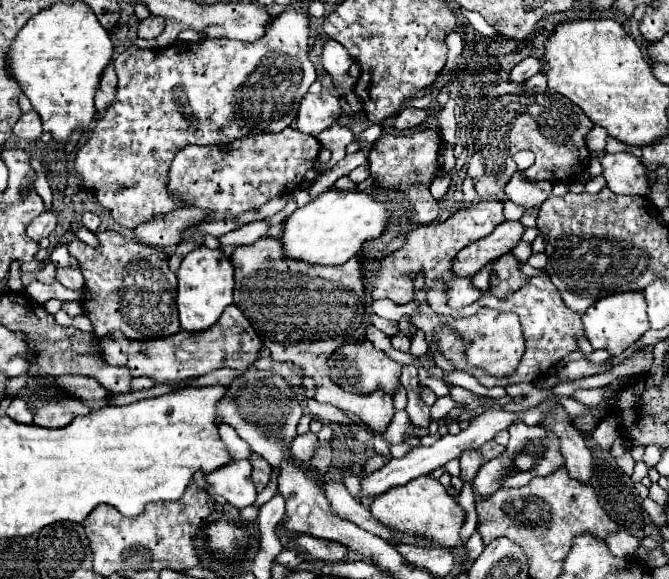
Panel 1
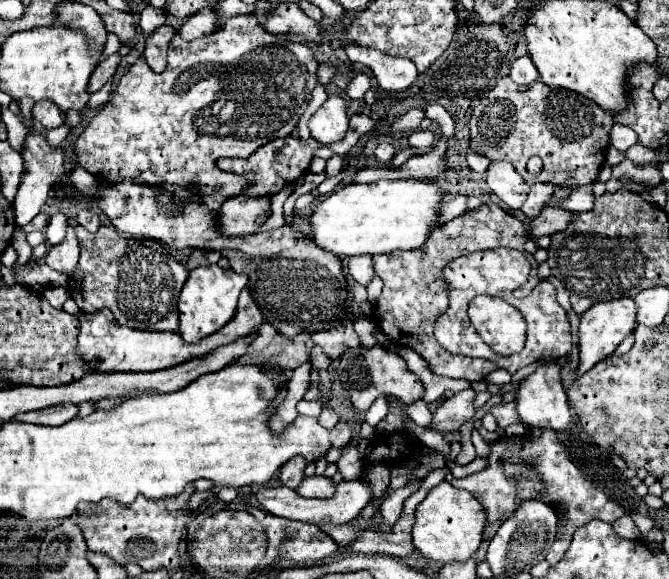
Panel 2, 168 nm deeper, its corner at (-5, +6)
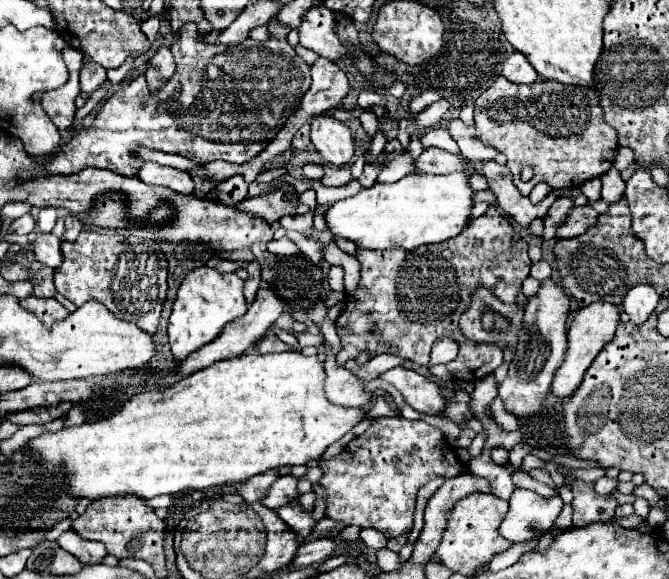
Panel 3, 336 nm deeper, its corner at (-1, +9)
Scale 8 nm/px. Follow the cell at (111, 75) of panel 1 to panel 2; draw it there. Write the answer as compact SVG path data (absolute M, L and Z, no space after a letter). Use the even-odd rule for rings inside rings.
M113 53L113 55L109 55L105 61L101 61L95 67L95 73L91 75L91 81L89 81L89 87L87 87L89 93L99 91L115 75L115 71L119 67L119 59L121 59L121 55L119 53Z

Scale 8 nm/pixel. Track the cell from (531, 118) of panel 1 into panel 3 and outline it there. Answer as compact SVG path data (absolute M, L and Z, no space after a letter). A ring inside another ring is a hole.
M499 76L475 104L477 136L507 156L507 168L523 196L529 196L539 182L551 188L579 188L579 184L609 172L615 160L617 134L603 122L603 110L591 86L567 86L545 78L537 78L533 84L513 84ZM523 166L531 166L535 172L529 182L521 180Z

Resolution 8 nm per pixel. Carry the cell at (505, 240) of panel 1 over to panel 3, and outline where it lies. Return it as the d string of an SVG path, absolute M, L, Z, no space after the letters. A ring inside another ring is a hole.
M575 206L571 210L571 216L567 218L567 222L563 226L559 226L557 236L559 238L577 238L577 236L585 234L597 222L597 218L599 218L599 214L591 206Z

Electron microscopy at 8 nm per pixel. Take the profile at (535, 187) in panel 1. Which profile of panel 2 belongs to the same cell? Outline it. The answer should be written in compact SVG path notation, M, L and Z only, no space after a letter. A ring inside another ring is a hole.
M507 161L491 163L487 169L485 181L487 181L491 193L495 193L511 209L519 209L525 203L529 189L531 189L531 185L525 183L525 179Z

